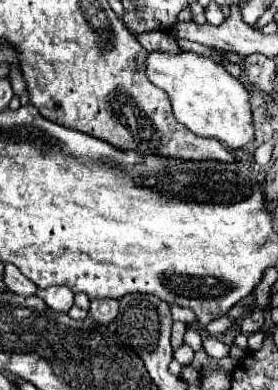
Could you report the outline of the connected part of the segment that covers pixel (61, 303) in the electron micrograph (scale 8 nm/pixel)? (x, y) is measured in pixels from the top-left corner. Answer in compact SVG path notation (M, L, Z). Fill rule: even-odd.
M51 286L51 288L45 288L45 290L37 290L37 296L45 300L45 304L53 310L59 310L59 312L69 312L71 306L73 306L73 292L65 286Z

